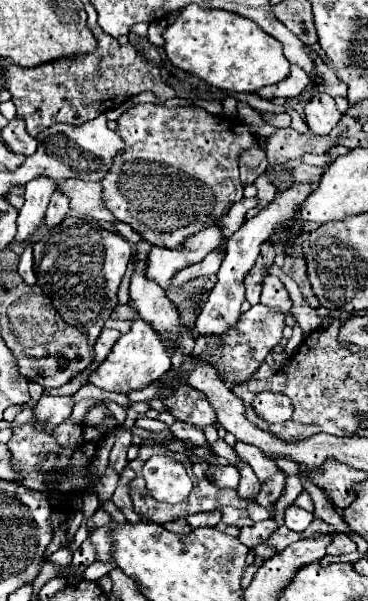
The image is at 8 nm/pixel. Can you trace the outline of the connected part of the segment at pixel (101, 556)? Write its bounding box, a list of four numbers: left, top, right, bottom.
[89,524,111,562]

